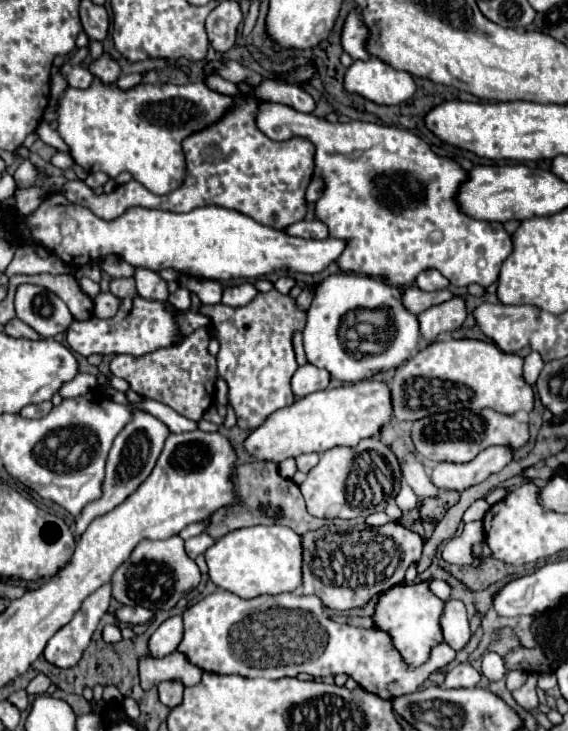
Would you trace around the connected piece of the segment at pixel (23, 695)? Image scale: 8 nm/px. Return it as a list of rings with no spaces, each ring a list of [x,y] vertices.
[[[17,690],[7,698],[13,706],[17,706],[19,710],[29,710],[29,700],[27,700],[27,692],[25,690]]]

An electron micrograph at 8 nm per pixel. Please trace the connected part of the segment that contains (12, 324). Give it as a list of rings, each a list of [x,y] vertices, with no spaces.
[[[13,318],[9,320],[5,326],[3,326],[3,332],[11,338],[29,338],[29,340],[41,340],[43,336],[39,336],[35,330],[31,330],[25,322],[21,322],[19,318]]]

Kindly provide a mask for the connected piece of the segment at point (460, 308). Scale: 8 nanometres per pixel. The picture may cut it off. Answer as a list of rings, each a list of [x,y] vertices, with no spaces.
[[[453,298],[453,300],[447,300],[443,304],[437,304],[437,306],[431,306],[427,310],[423,310],[417,320],[419,320],[419,330],[421,330],[421,336],[423,338],[435,338],[443,332],[453,332],[457,330],[467,318],[467,312],[465,312],[465,302],[461,298]]]

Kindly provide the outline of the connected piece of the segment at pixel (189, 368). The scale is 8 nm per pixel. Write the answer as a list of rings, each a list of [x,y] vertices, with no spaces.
[[[207,326],[197,328],[195,332],[191,332],[181,344],[171,346],[171,348],[163,348],[145,356],[115,356],[111,360],[111,374],[117,378],[123,378],[131,390],[135,390],[137,394],[141,394],[143,398],[153,398],[157,402],[163,402],[167,406],[171,406],[175,412],[191,418],[191,420],[201,420],[203,412],[213,404],[215,400],[215,382],[217,382],[217,366],[215,366],[215,356],[209,354],[207,346],[209,346],[211,334]]]

